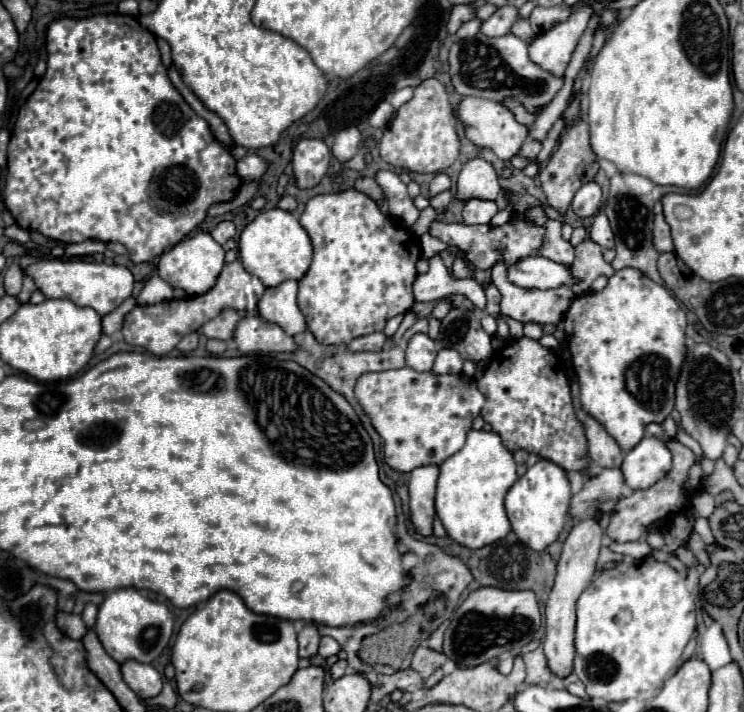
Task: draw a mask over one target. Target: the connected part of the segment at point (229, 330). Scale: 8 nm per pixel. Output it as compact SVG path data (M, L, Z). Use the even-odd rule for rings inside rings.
M223 309L215 319L203 323L197 333L207 335L209 339L229 341L233 337L233 329L235 329L235 325L237 325L239 319L241 319L239 311L235 311L235 309Z

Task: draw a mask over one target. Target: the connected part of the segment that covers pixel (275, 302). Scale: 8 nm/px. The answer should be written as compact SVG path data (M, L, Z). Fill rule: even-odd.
M285 281L277 287L265 289L259 299L259 315L265 321L279 325L287 335L301 335L307 325L297 307L297 281Z

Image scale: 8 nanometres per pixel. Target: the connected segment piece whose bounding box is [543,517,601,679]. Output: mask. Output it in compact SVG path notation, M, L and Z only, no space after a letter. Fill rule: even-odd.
M591 517L583 523L577 523L573 527L573 531L569 533L565 545L563 545L563 553L561 553L561 559L559 559L559 565L557 565L555 585L553 585L549 599L547 599L547 605L545 605L547 633L545 633L545 643L543 643L547 665L549 665L551 673L557 675L559 679L565 679L573 673L575 603L577 603L579 595L583 593L583 589L587 589L587 585L591 585L591 581L593 581L599 547L601 547L601 525L595 517Z

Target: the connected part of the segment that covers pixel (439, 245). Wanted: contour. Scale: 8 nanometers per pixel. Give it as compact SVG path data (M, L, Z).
M429 233L421 235L421 239L419 239L419 241L421 241L421 253L423 253L423 257L431 259L431 257L435 257L435 255L437 255L437 253L441 253L441 251L451 251L453 255L461 257L461 259L465 261L465 265L467 265L467 267L471 267L471 261L467 261L467 257L465 257L463 249L455 249L453 245L443 245L443 241L439 241L439 239L431 237Z

